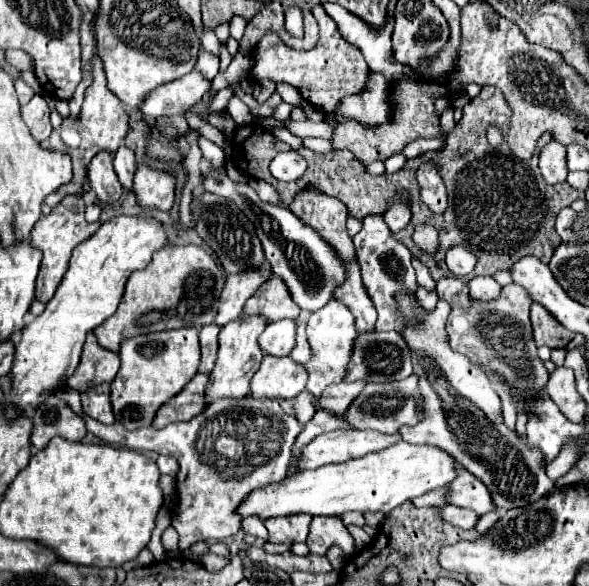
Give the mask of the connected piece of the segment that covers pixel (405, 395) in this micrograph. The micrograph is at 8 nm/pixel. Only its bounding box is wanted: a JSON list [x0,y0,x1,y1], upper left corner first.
[345,374,421,434]

